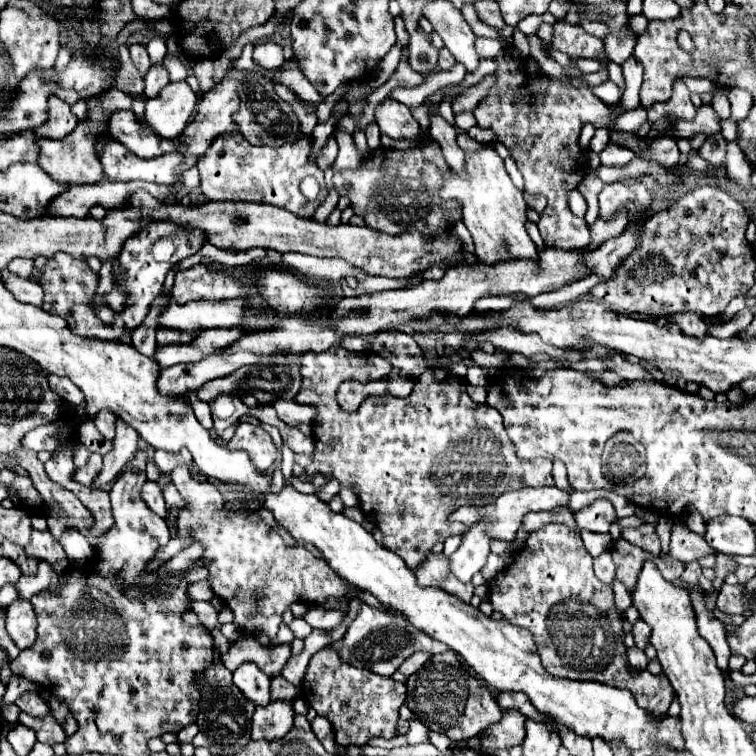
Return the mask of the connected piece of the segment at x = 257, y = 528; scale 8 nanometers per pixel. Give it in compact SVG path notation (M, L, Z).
M188 465L176 467L170 473L170 479L188 503L188 507L180 511L178 535L186 537L188 533L192 533L194 539L204 545L204 557L214 559L214 563L208 567L210 583L214 587L214 593L220 599L224 599L224 603L234 611L234 625L238 629L250 631L252 635L268 635L272 637L272 645L274 645L278 627L282 623L282 613L290 607L290 603L302 601L302 603L312 603L312 605L324 605L326 599L330 597L344 597L344 581L334 571L330 571L326 561L316 559L302 545L286 547L282 537L274 529L270 529L260 519L258 513L248 517L248 515L236 515L236 513L224 511L224 499L218 493L218 489L208 479L194 479L190 475Z

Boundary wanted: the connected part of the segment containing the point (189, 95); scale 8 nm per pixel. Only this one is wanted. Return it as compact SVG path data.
M186 79L168 83L160 97L146 101L144 123L150 125L162 139L176 139L194 115L196 103L198 97Z

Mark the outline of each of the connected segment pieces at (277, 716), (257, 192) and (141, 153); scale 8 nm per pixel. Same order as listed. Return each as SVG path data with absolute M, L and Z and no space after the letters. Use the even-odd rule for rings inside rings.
M272 701L266 707L256 707L252 717L252 739L282 739L294 721L292 701Z
M230 131L214 139L208 147L206 155L198 161L198 171L202 177L202 193L210 201L260 201L276 207L284 207L298 217L312 217L328 195L324 180L324 171L310 161L312 135L298 131L298 139L294 143L286 143L282 147L254 147L250 145L240 131ZM306 175L318 175L321 190L315 200L308 200L298 189L300 181Z
M130 109L114 111L108 119L106 131L112 139L120 141L124 147L128 147L132 153L136 153L142 159L154 159L162 155L158 136L154 134L154 131L150 131L150 127L140 123Z

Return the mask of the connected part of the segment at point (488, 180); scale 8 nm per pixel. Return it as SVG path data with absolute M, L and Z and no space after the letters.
M488 143L482 151L470 153L466 157L466 173L458 175L452 169L442 173L442 189L440 189L440 197L442 199L456 199L462 203L462 221L468 227L472 241L474 241L474 255L478 257L480 263L486 265L494 265L502 259L538 259L538 249L534 245L534 241L530 239L524 223L526 223L526 201L522 197L522 191L514 187L510 175L504 169L504 161L502 157L492 149L492 145Z

